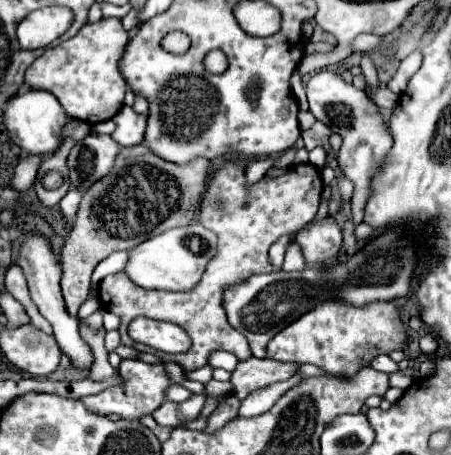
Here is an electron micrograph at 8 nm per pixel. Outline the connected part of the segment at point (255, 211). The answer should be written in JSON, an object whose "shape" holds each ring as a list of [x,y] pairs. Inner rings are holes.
{"shape":[[[239,161],[225,163],[213,175],[207,187],[207,193],[199,209],[199,223],[217,233],[219,251],[217,251],[217,257],[207,265],[207,271],[203,273],[203,279],[195,289],[187,293],[147,291],[135,285],[123,271],[115,275],[107,275],[99,283],[99,299],[103,309],[121,317],[119,333],[121,333],[123,345],[135,347],[145,353],[155,353],[163,359],[163,363],[175,361],[185,371],[207,365],[209,353],[217,349],[237,355],[239,361],[253,357],[247,345],[247,339],[229,325],[225,309],[223,309],[223,289],[231,285],[233,281],[243,281],[251,275],[271,271],[271,263],[267,257],[269,247],[281,235],[295,233],[315,219],[315,213],[319,209],[319,197],[323,191],[323,181],[319,171],[307,163],[307,165],[295,165],[293,169],[285,171],[283,175],[275,179],[263,179],[263,181],[257,181],[251,189],[245,189],[245,167],[247,165]],[[135,317],[149,317],[149,319],[169,321],[179,325],[191,337],[189,351],[167,354],[135,343],[127,333],[127,327]]]}

